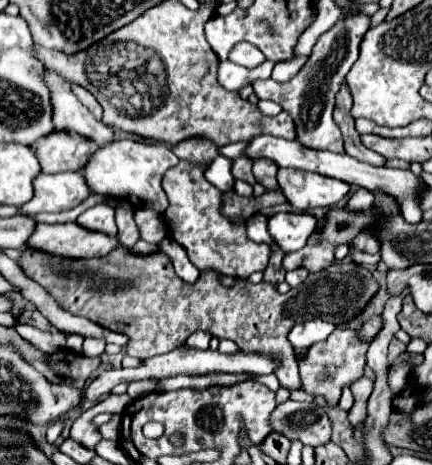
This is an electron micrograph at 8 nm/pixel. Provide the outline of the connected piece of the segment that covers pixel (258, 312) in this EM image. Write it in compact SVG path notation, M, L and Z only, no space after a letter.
M116 246L108 256L102 258L90 258L86 262L70 262L64 258L50 258L50 254L34 254L32 250L22 250L22 270L26 276L36 280L40 286L46 288L46 292L62 306L64 310L84 316L102 328L110 328L114 332L122 332L128 336L128 356L136 358L152 358L154 354L166 354L186 342L186 338L198 330L206 330L214 338L222 340L228 338L238 344L242 352L248 354L268 354L276 362L276 378L280 380L280 386L284 388L300 388L298 378L298 364L294 348L288 342L288 332L294 324L304 320L322 318L332 324L340 324L344 320L350 320L356 312L360 312L366 302L376 294L378 284L372 278L370 270L366 266L354 264L354 262L342 262L332 264L326 270L318 274L310 274L300 286L290 288L286 294L278 294L276 288L268 282L252 284L246 278L236 278L232 286L222 284L222 274L218 270L202 270L198 280L194 284L188 284L180 280L172 268L170 258L164 252L154 254L134 254L124 246Z

